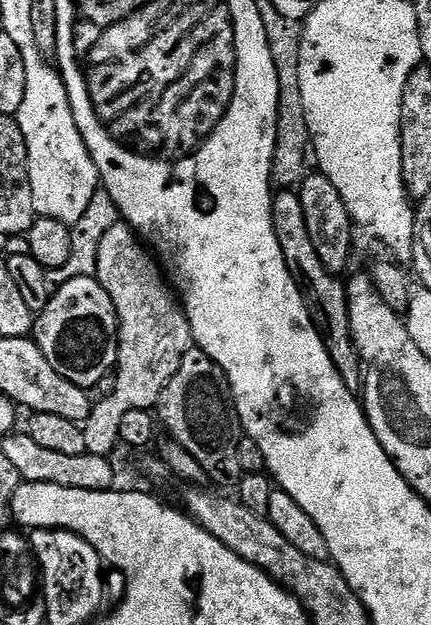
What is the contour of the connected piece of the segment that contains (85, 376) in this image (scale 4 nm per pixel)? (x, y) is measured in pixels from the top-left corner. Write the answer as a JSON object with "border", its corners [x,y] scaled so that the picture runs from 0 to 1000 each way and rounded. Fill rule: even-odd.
{"border":[[[220,440],[167,442],[139,462],[135,459],[118,469],[114,486],[97,496],[79,512],[84,533],[79,542],[88,560],[107,566],[107,579],[144,598],[162,611],[172,611],[190,624],[204,624],[220,614],[241,608],[241,600],[258,597],[269,587],[269,568],[278,558],[278,517],[274,502],[265,496],[265,483],[255,470],[234,458]]]}

